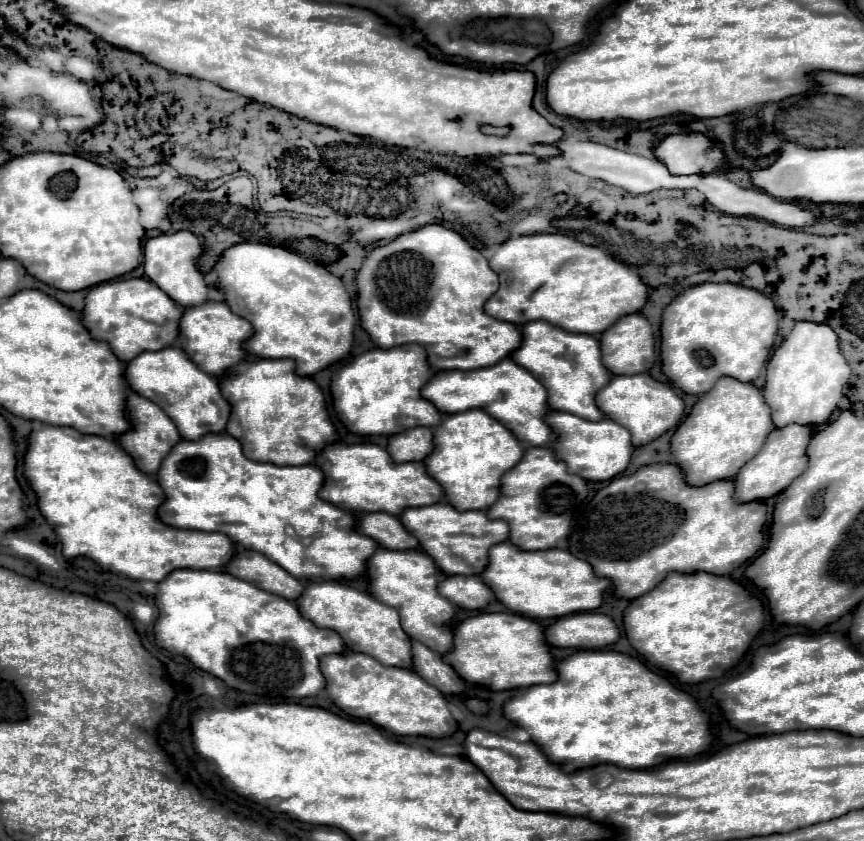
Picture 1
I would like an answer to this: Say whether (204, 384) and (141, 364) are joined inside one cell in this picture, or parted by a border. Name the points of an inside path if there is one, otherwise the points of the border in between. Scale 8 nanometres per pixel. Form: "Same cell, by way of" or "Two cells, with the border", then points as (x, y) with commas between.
Same cell, by way of (200, 379), (190, 377), (149, 374)

